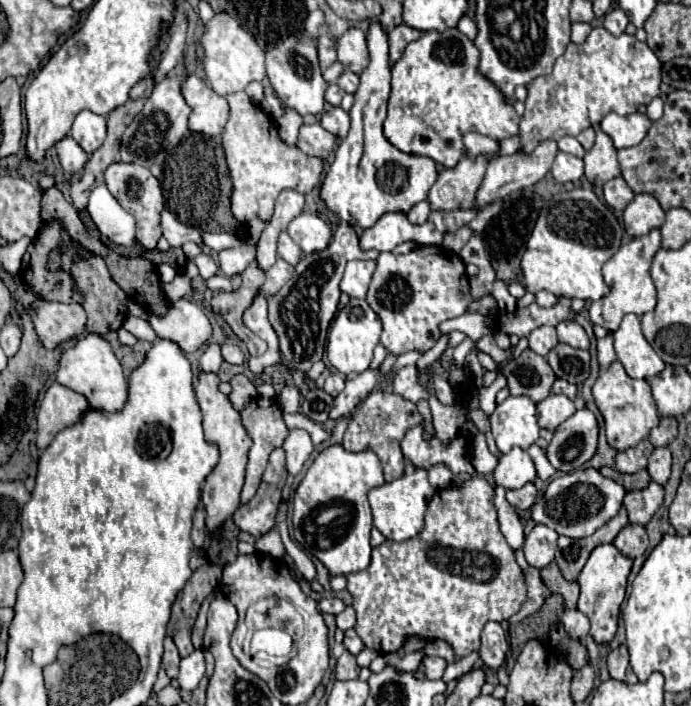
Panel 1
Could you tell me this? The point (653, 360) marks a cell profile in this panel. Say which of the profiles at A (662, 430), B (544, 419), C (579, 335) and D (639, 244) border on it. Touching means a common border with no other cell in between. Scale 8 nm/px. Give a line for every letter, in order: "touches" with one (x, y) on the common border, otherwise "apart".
A: apart
B: apart
C: apart
D: touches (622, 319)

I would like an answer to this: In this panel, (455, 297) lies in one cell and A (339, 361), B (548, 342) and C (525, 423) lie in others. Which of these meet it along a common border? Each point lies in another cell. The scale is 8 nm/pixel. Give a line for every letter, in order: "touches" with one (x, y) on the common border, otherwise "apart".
A: touches (378, 318)
B: apart
C: apart

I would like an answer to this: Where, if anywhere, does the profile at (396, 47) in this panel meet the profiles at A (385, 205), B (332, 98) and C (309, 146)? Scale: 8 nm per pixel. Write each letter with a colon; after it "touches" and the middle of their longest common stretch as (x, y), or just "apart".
A: touches (388, 49)
B: apart
C: apart

